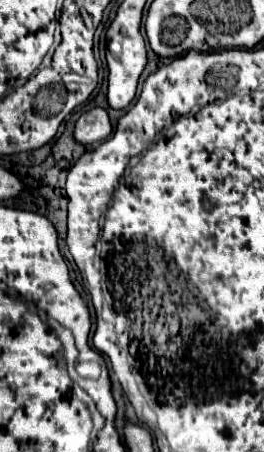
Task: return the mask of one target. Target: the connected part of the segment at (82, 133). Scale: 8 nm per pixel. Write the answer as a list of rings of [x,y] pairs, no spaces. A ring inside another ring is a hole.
[[[93,107],[91,111],[83,113],[75,125],[75,139],[83,145],[93,145],[97,141],[107,139],[111,133],[109,113],[103,107]]]

